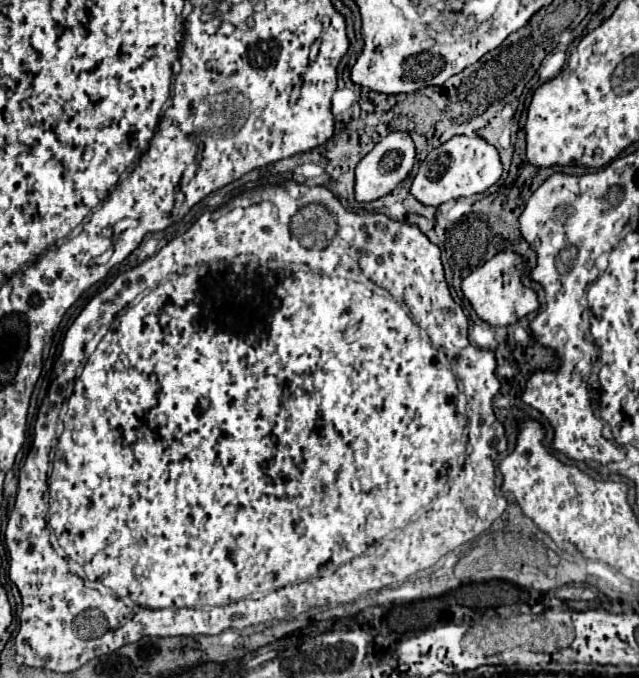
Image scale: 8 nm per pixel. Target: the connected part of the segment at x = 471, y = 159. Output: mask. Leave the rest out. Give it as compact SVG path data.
M458 135L428 153L428 157L420 163L420 169L412 181L410 193L422 205L438 207L450 199L472 197L476 193L486 191L500 179L500 175L502 175L502 163L496 147L488 145L480 137Z

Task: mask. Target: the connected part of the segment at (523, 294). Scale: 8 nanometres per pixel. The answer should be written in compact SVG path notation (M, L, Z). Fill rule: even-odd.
M502 251L494 255L490 261L486 261L482 267L472 271L462 281L462 293L472 303L476 315L482 321L490 323L492 327L514 325L528 313L538 311L541 306L536 293L520 283L520 273L522 273L522 259L512 251Z

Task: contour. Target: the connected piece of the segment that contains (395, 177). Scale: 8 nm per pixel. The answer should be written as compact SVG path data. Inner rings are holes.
M396 131L396 133L390 133L388 137L384 137L366 157L360 159L360 163L356 167L356 187L354 187L356 201L370 203L370 201L376 201L376 199L388 195L412 171L414 155L416 155L416 149L414 149L414 143L408 133Z

